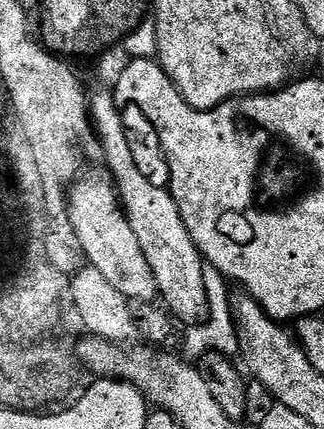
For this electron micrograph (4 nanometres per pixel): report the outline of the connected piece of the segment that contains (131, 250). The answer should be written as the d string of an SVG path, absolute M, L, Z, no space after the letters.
M89 174L80 177L69 191L71 224L75 228L73 234L86 261L132 303L154 303L160 297L159 285L153 276L153 268L149 268L145 252L141 250L141 244L137 242L137 232L133 232L129 224L114 185L106 177L103 179L99 174Z

